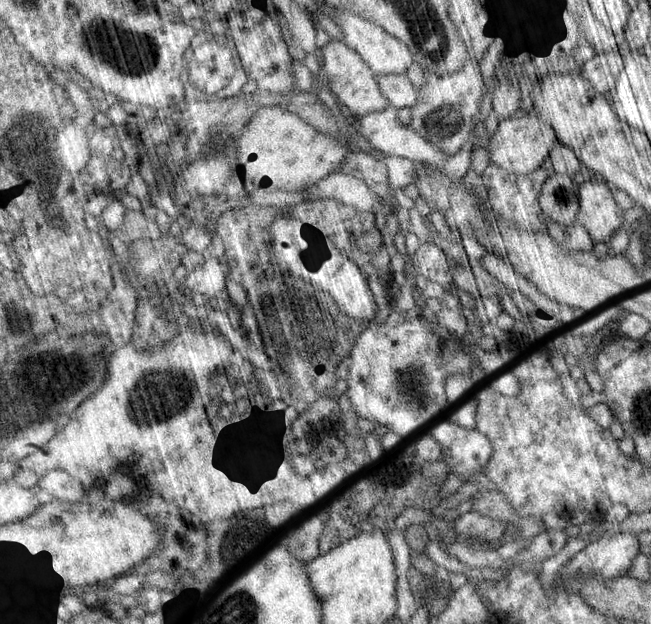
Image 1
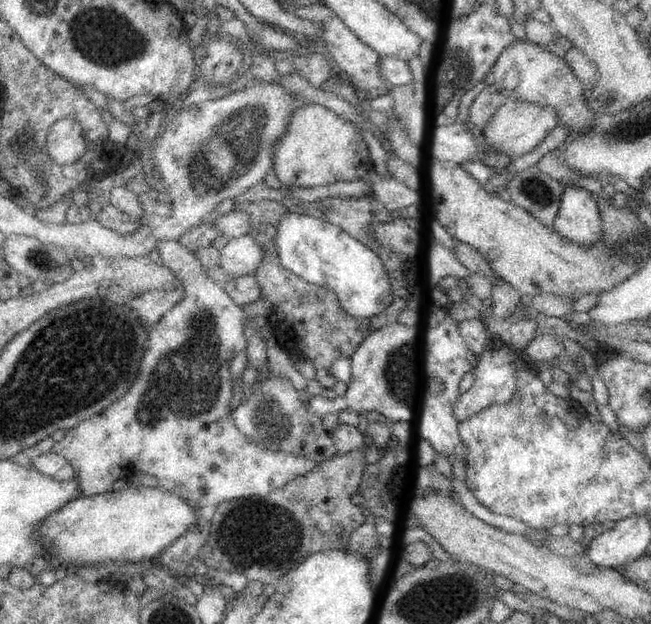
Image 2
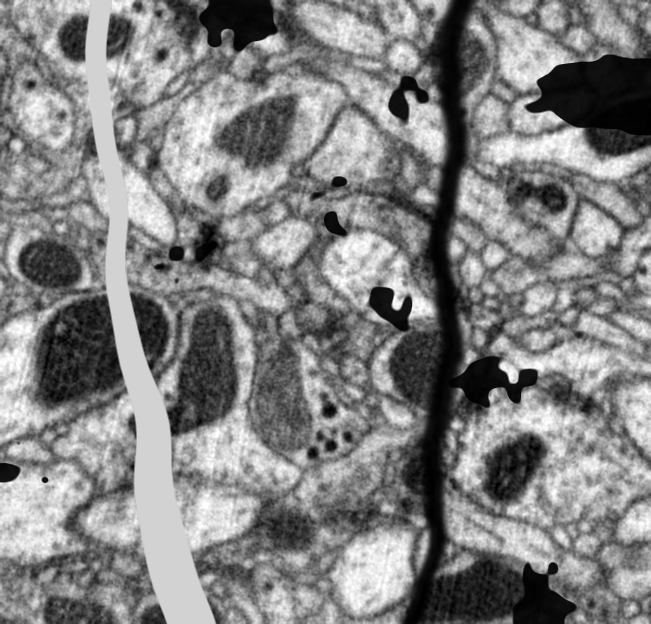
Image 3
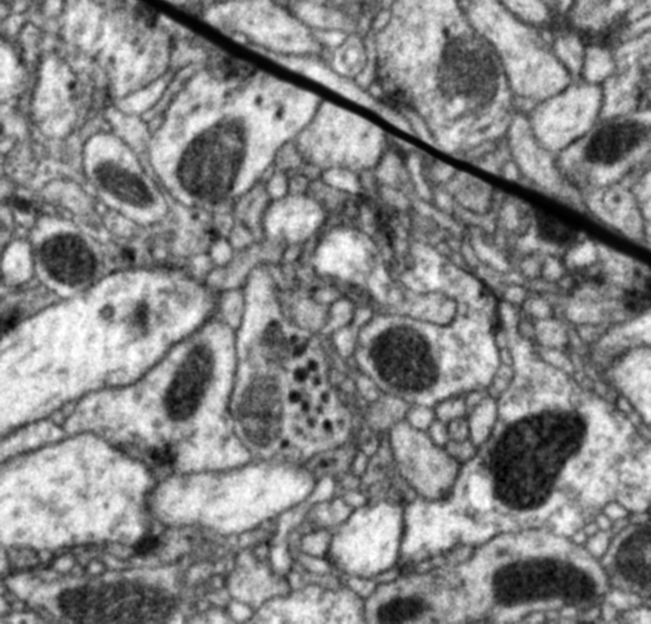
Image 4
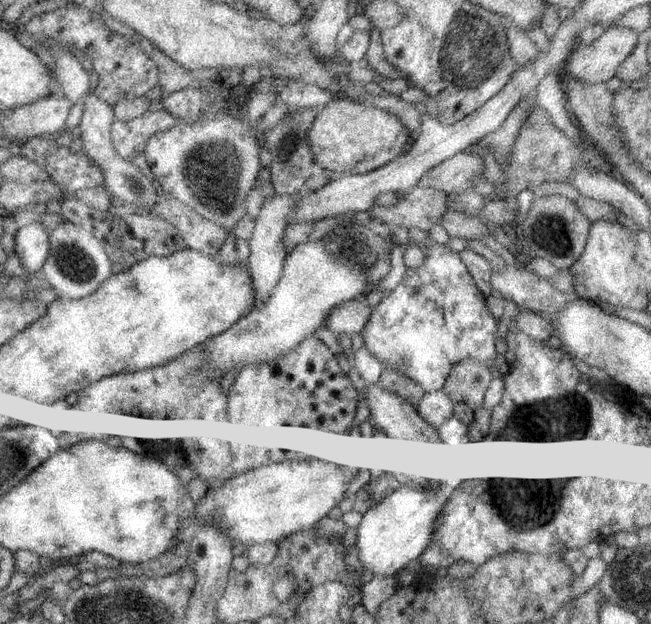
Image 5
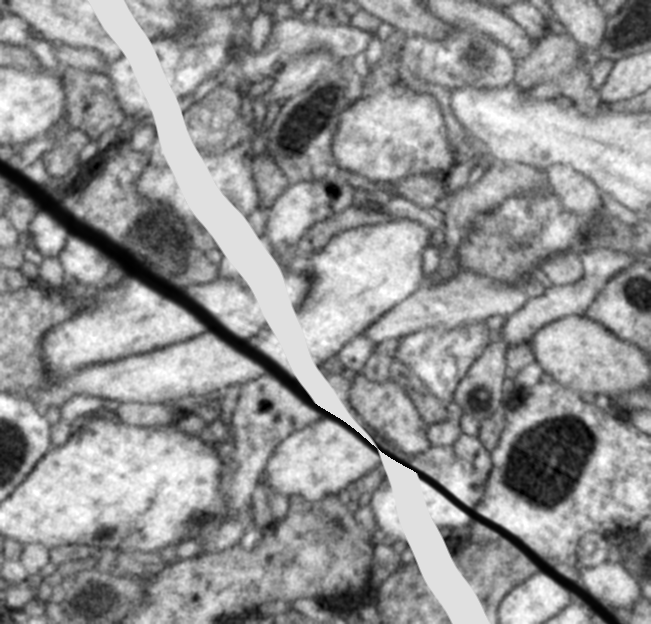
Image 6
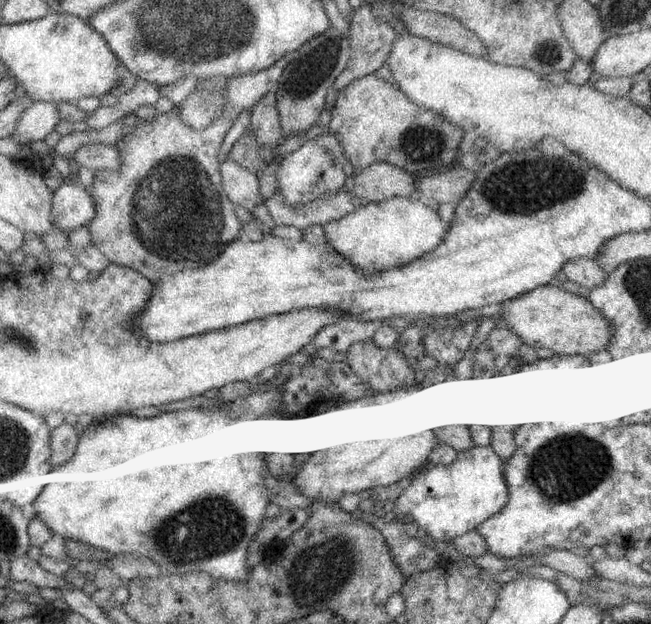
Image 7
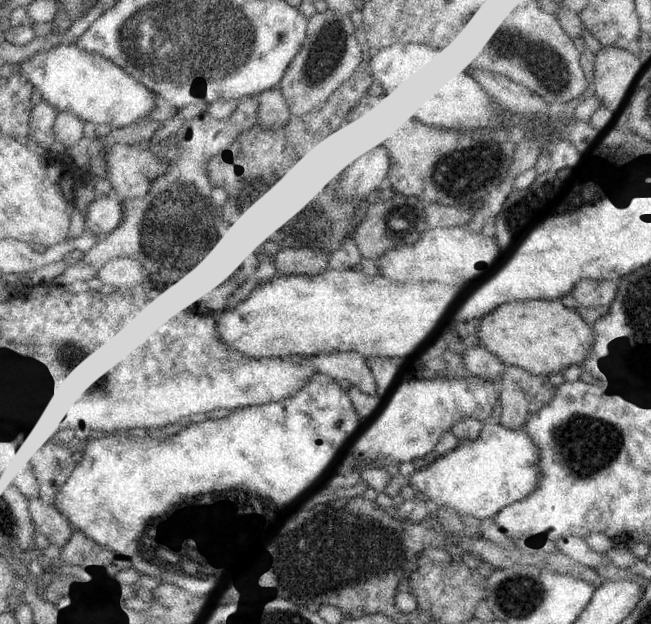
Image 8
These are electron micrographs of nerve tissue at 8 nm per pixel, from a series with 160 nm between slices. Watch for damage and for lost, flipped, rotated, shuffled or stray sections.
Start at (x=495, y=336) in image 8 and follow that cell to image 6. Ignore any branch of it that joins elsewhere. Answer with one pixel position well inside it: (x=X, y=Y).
(x=573, y=350)

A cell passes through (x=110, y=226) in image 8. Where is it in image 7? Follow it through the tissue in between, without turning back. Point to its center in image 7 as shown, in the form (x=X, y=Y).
(x=76, y=207)

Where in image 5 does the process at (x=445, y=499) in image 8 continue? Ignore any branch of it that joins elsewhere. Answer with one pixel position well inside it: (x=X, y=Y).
(x=390, y=535)

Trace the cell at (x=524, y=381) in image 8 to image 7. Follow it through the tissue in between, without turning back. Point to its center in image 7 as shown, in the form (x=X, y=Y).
(x=503, y=442)

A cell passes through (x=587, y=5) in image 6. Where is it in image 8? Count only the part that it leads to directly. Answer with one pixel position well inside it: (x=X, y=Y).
(x=616, y=71)

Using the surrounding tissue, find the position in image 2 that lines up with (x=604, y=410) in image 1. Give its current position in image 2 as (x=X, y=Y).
(x=594, y=418)

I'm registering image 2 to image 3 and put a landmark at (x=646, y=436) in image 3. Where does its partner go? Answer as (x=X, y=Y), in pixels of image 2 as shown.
(x=645, y=437)

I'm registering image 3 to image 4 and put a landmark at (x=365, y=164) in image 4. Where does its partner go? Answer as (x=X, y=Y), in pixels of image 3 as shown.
(x=401, y=174)

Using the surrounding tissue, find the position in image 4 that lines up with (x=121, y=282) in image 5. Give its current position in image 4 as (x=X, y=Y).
(x=124, y=281)

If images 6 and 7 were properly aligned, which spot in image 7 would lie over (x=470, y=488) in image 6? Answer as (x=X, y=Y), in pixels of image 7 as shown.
(x=467, y=497)

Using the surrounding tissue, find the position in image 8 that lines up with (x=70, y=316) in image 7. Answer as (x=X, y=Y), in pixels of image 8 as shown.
(x=69, y=321)

